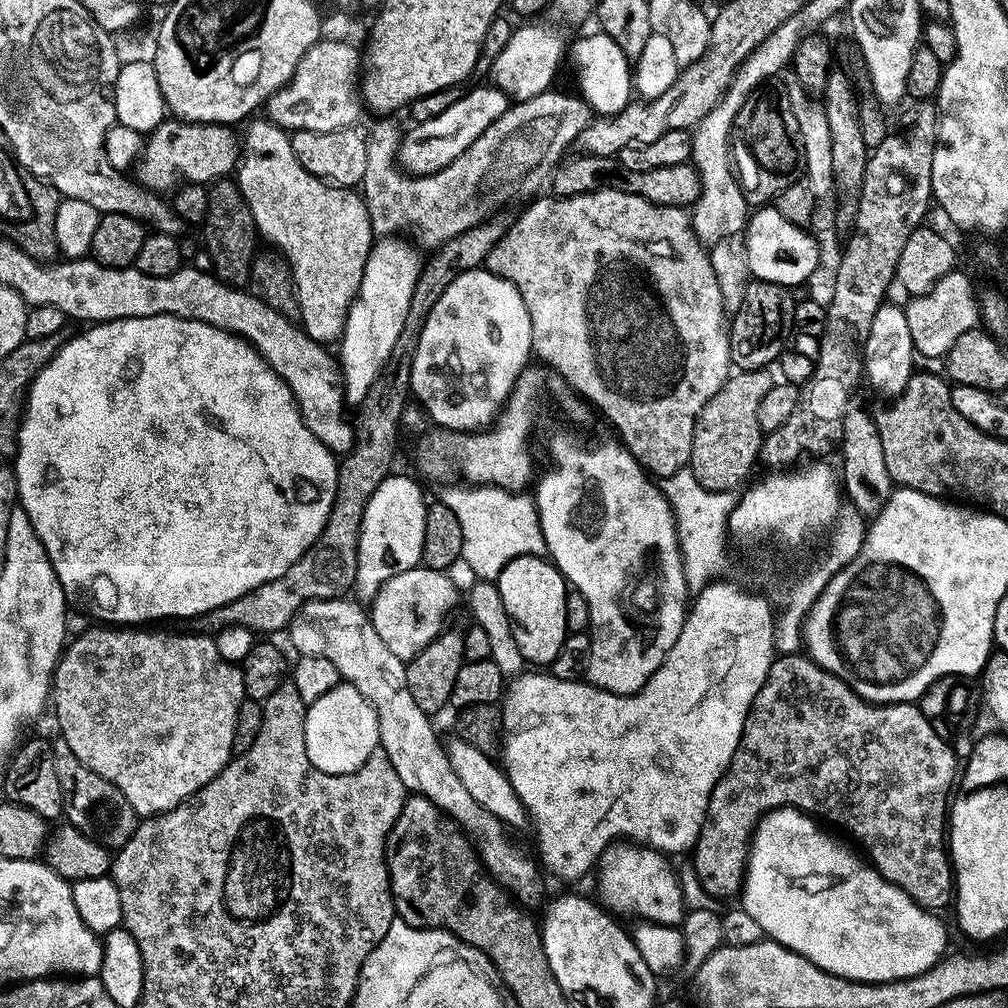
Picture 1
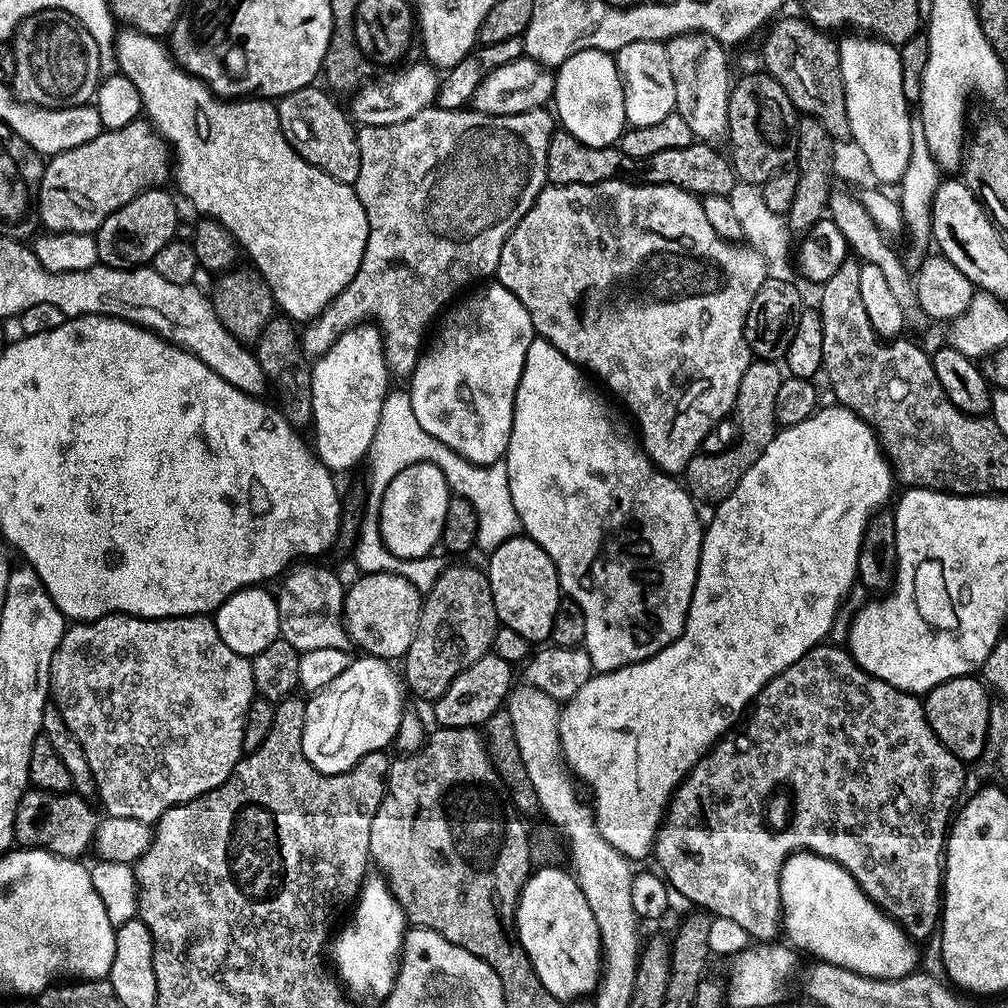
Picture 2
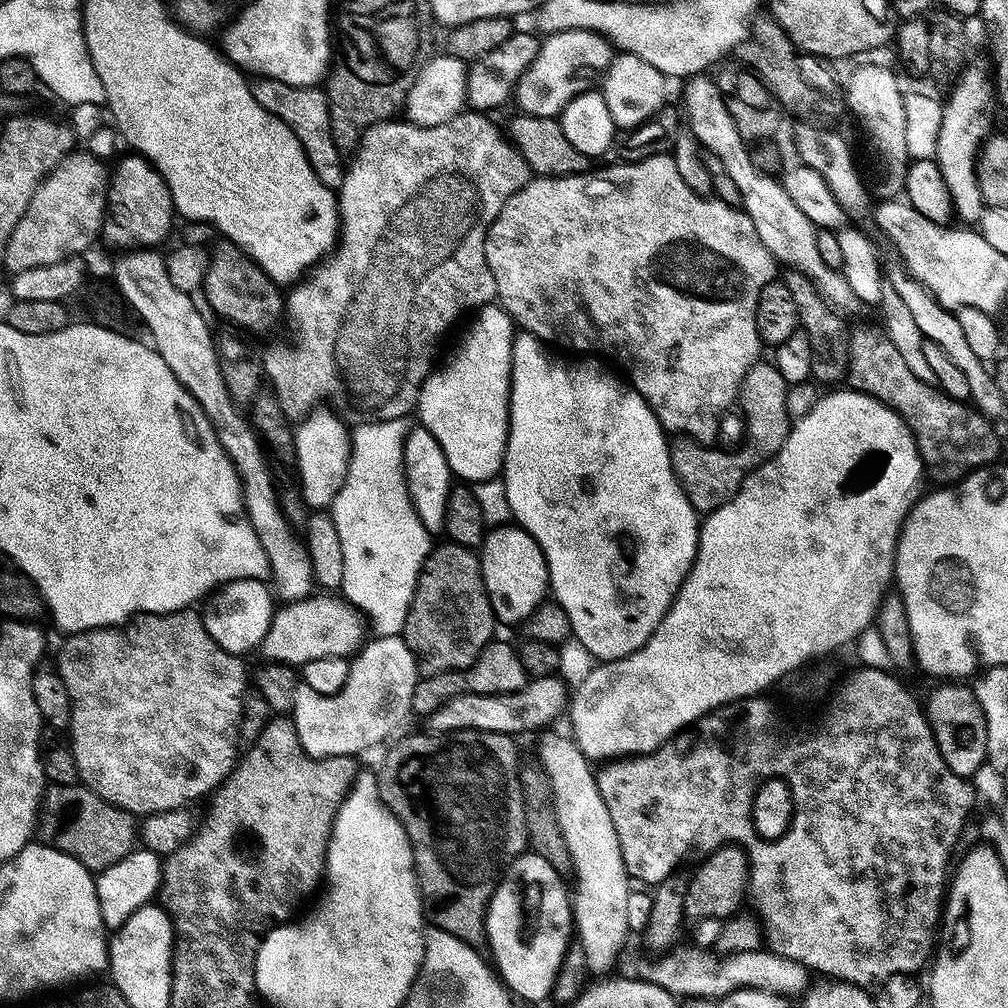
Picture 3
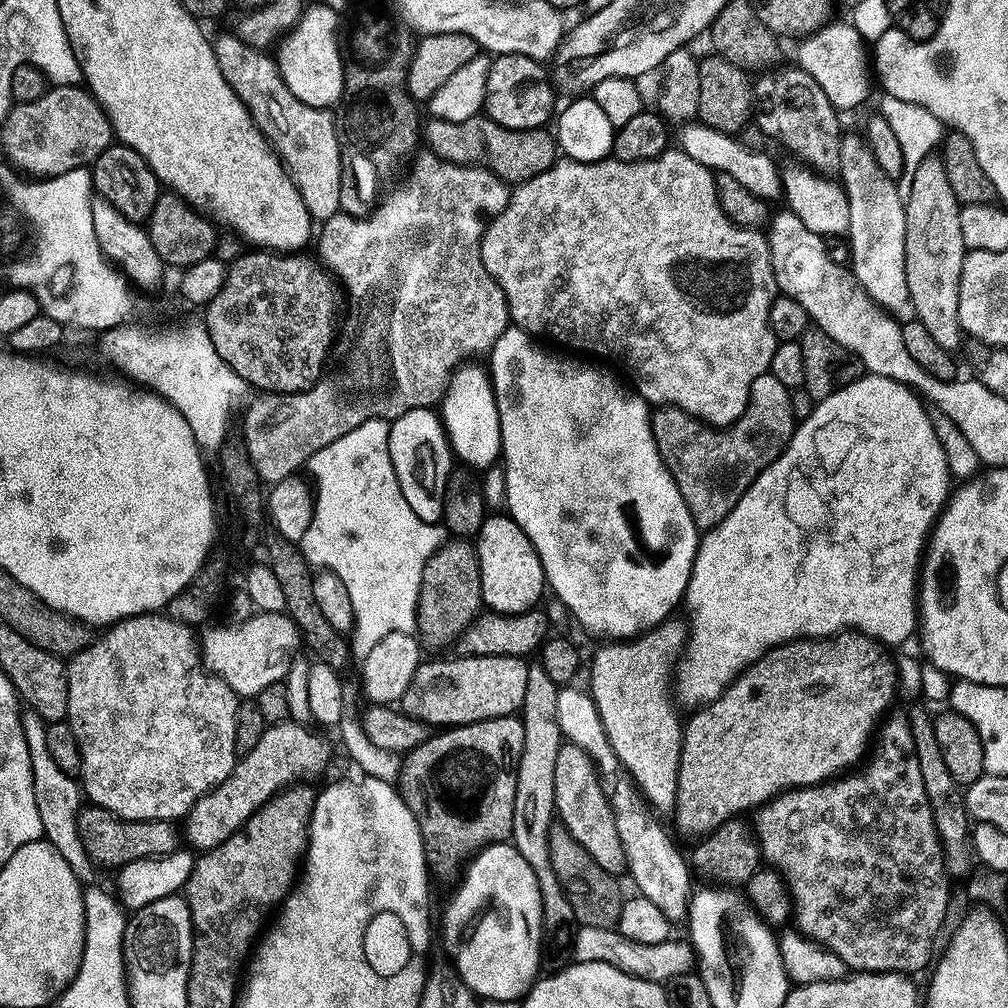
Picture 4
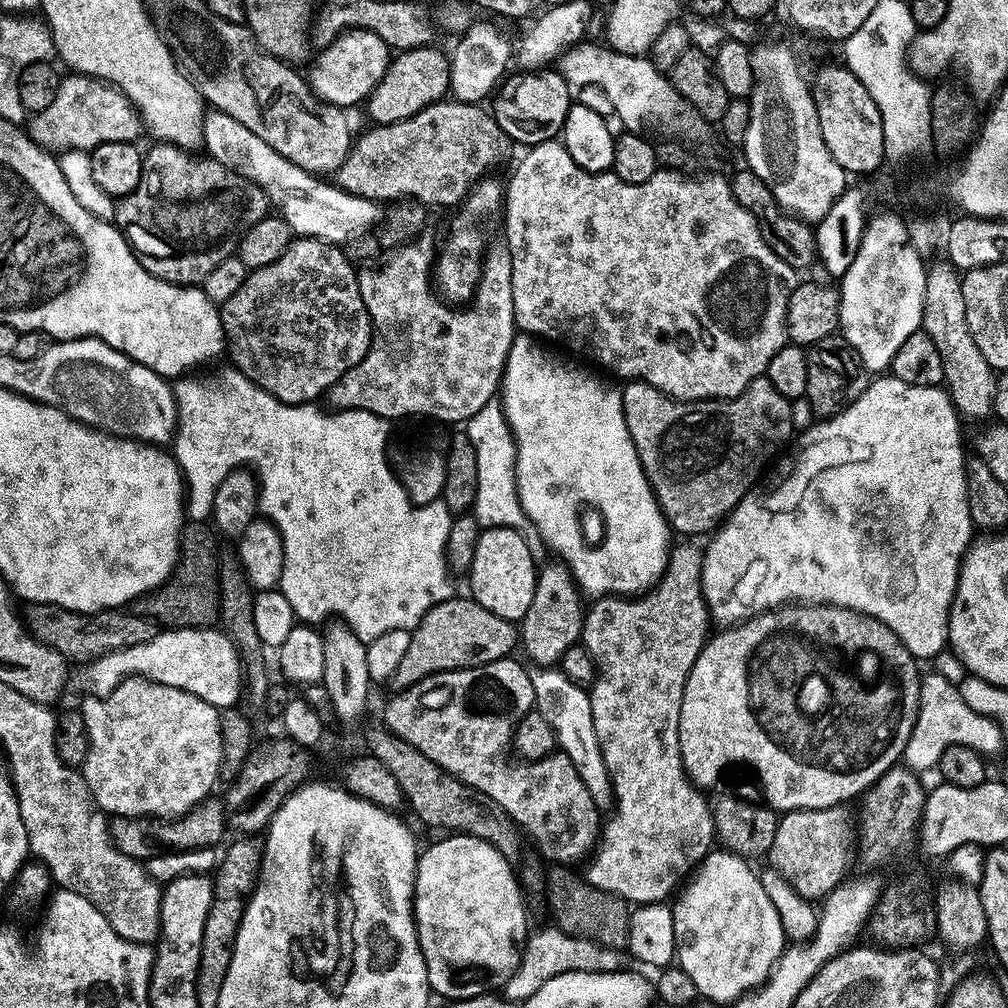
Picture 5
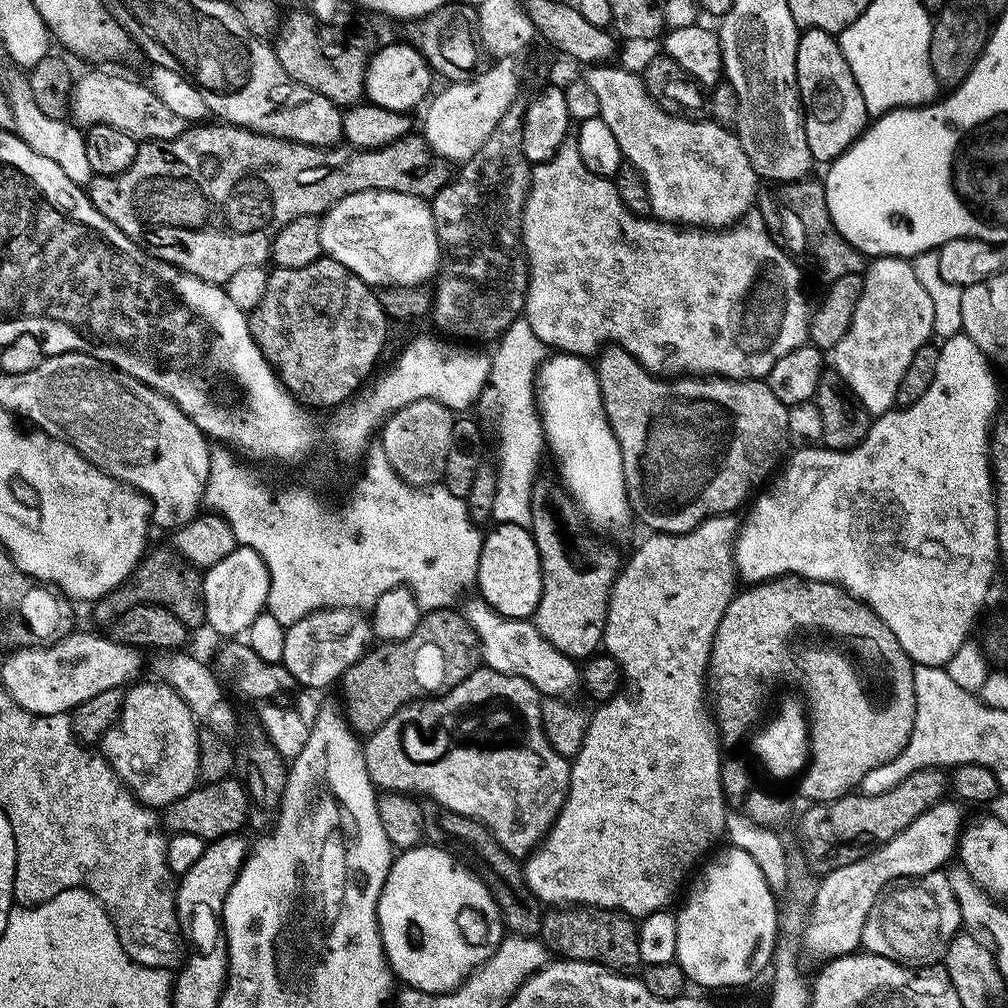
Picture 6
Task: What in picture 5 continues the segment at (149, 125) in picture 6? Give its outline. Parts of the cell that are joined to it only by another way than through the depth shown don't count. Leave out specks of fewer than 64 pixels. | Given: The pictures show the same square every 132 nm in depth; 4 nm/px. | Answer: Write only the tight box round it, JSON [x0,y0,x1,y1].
[30,74,142,153]

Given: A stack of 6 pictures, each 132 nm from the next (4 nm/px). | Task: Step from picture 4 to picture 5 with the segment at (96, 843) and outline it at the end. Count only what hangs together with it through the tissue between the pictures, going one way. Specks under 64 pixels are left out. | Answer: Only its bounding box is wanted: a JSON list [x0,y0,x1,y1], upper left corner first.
[110,798,226,862]

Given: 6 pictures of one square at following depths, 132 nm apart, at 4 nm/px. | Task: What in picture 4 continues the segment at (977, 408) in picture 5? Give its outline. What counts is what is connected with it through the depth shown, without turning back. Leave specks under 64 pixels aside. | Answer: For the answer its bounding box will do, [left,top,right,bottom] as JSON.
[905,155,968,352]

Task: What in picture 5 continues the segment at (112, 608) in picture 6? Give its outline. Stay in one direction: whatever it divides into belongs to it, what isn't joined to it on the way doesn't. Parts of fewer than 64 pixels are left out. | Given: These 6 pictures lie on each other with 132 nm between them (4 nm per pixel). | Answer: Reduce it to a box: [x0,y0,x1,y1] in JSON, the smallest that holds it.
[130,522,218,628]

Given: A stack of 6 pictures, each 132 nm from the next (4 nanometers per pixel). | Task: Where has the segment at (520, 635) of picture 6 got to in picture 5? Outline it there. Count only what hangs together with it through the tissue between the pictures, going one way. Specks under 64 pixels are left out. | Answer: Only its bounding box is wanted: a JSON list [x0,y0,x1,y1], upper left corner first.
[532,667,610,806]

